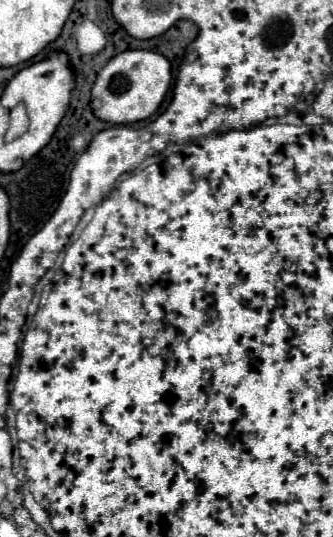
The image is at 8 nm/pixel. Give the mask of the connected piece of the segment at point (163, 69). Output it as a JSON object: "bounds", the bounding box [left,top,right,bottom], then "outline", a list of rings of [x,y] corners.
{"bounds":[92,50,172,125],"outline":[[[126,50],[114,56],[98,74],[92,86],[92,112],[111,125],[130,125],[146,120],[160,108],[172,84],[172,70],[166,56],[150,50]]]}

